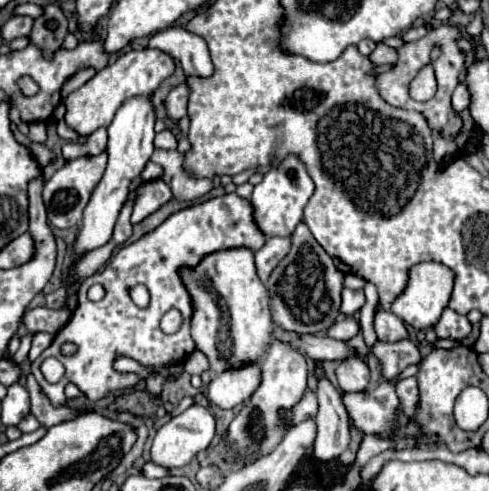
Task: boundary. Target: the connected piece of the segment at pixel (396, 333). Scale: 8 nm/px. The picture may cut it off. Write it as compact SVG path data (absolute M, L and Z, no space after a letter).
M386 309L376 311L376 315L374 315L374 331L376 331L380 341L398 341L398 339L408 337L404 321L398 319L392 311L386 311Z

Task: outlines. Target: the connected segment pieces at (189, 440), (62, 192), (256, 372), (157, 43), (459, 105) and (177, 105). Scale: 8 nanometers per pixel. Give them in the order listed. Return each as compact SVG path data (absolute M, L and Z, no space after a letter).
M192 405L184 413L180 413L178 417L172 417L166 425L162 425L158 429L152 449L150 449L152 463L162 465L166 469L186 467L200 451L204 451L210 445L212 437L214 437L214 417L210 415L210 411L206 407Z
M106 153L96 155L96 157L78 157L72 161L66 161L66 165L62 169L58 169L44 185L42 191L42 199L48 211L48 219L54 227L60 229L68 229L68 227L76 227L82 219L82 211L94 191L94 187L100 183L104 171L106 171Z
M244 365L218 373L208 385L210 403L220 409L234 409L244 403L260 385L260 365Z
M168 27L158 31L150 37L150 47L160 49L180 61L186 77L210 77L214 73L206 41L184 27Z
M460 81L460 85L454 89L454 95L452 95L452 107L454 107L456 113L460 113L460 111L464 111L468 105L470 105L470 93L468 93L468 89L466 89L466 83Z
M180 83L178 87L174 87L168 97L166 97L166 109L168 109L168 117L178 121L186 115L188 109L188 95L190 95L190 87L186 83Z

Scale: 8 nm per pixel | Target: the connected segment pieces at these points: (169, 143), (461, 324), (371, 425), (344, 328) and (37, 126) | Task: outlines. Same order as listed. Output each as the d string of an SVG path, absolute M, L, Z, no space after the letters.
M164 129L162 133L156 133L156 141L154 141L156 149L176 149L176 137Z
M446 307L442 311L442 317L440 321L436 323L434 331L440 339L452 339L452 341L460 341L464 339L468 333L471 332L471 323L464 317L464 315L458 315L456 311L452 311L450 307Z
M410 365L404 373L400 373L398 377L380 383L376 389L368 389L368 391L360 391L360 393L344 393L342 401L344 407L348 411L348 415L354 419L354 425L364 431L366 435L376 435L380 439L390 439L390 441L398 441L404 437L404 429L414 421L412 415L408 415L402 405L398 403L398 395L396 395L396 383L404 377L415 376L419 370L418 365Z
M348 317L348 319L344 319L344 321L336 321L336 323L326 331L328 337L332 337L332 339L342 339L342 341L352 339L356 333L358 333L358 323L356 323L356 319L352 319L352 317Z
M30 123L30 133L28 133L28 139L30 141L36 141L36 143L44 143L46 141L46 125L44 123Z

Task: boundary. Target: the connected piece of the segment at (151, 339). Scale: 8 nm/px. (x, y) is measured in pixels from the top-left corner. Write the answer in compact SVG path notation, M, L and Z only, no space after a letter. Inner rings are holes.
M228 193L222 197L208 199L200 205L182 209L172 217L168 217L160 227L156 227L142 239L130 245L124 245L110 259L110 263L102 273L94 273L92 277L82 281L78 289L78 303L68 323L56 333L52 345L32 363L32 373L42 393L50 399L54 407L60 407L64 403L64 387L68 383L74 383L90 401L98 401L106 397L110 391L134 389L142 377L136 373L116 371L114 361L120 355L130 357L146 367L184 363L186 357L194 351L194 341L190 337L190 317L194 309L192 309L190 293L182 283L180 269L198 267L198 263L214 251L224 251L234 247L246 247L246 249L258 251L264 243L266 243L266 237L258 231L254 223L250 201L238 197L236 193ZM94 283L100 283L106 289L104 299L98 303L92 303L86 299L86 291ZM134 285L146 285L146 289L150 291L148 307L144 309L136 307L134 301L130 299L130 289ZM170 309L180 309L184 315L184 325L174 335L166 335L162 333L162 329L158 329L160 317ZM64 343L74 343L78 351L74 355L64 355L60 351ZM46 357L56 357L66 367L64 379L56 385L50 385L40 373L40 363Z

